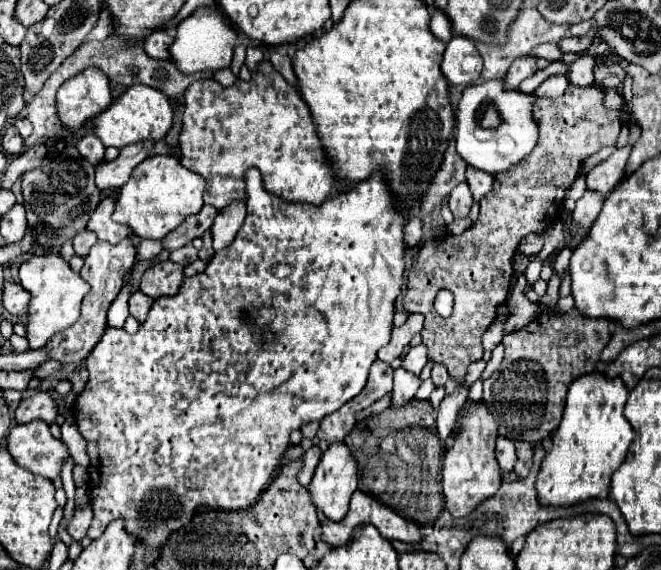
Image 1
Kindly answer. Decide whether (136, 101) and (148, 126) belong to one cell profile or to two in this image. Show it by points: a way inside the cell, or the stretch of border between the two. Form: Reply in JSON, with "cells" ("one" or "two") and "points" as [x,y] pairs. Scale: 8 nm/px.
{"cells":"one","points":[[148,115],[144,125]]}

